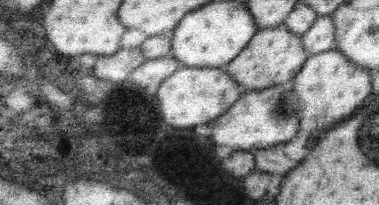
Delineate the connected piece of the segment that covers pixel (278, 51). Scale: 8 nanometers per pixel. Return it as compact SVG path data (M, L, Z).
M282 24L271 29L260 29L224 68L244 91L267 89L294 79L309 55L303 47L301 35L291 33Z

